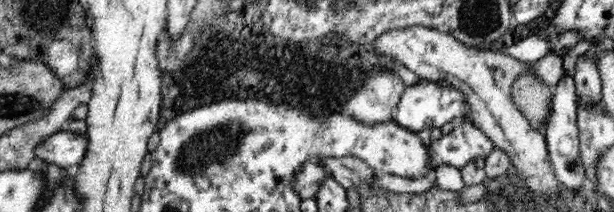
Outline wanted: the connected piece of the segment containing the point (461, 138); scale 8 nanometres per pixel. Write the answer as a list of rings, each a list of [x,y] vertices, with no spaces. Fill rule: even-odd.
[[[465,121],[455,124],[452,131],[441,135],[428,148],[430,172],[437,172],[441,164],[448,164],[461,170],[469,164],[469,160],[485,159],[495,147],[482,130]]]

